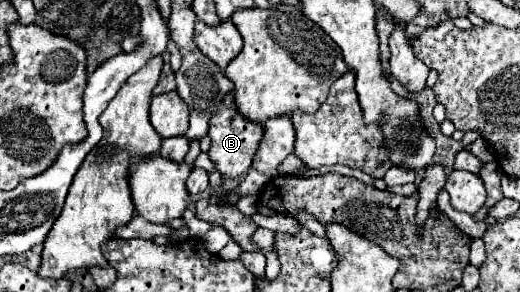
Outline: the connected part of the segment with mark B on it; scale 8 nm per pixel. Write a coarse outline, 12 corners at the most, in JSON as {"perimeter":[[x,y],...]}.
{"perimeter":[[225,94],[209,120],[209,158],[225,178],[249,170],[263,126]]}

